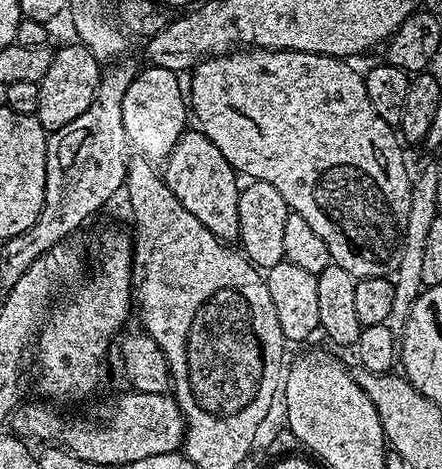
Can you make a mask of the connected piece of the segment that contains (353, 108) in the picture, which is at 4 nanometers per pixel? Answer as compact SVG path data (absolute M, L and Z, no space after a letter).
M249 47L246 49L236 49L229 51L225 55L216 55L210 59L204 59L202 63L196 63L190 72L191 87L189 83L189 107L199 118L197 123L198 130L205 133L205 137L209 137L209 141L213 141L213 145L217 145L217 149L221 149L221 154L225 157L225 161L229 161L231 168L240 176L246 177L248 180L254 181L260 179L269 185L273 185L273 189L277 189L277 193L281 193L281 197L285 197L288 208L294 214L305 217L305 221L309 221L309 225L313 230L321 236L321 241L325 241L329 245L329 253L331 261L337 265L341 265L341 269L345 269L350 275L354 275L356 280L368 279L369 277L387 277L392 274L393 268L396 266L396 259L399 253L399 246L402 245L403 234L405 233L406 217L409 215L410 193L412 185L412 176L407 176L407 163L403 160L403 151L399 148L401 144L400 136L397 134L396 128L392 124L381 121L381 117L377 117L377 113L373 109L373 105L369 105L369 93L365 93L365 78L362 74L358 75L347 59L338 59L332 55L322 55L321 53L305 53L304 51L271 51L267 47Z

